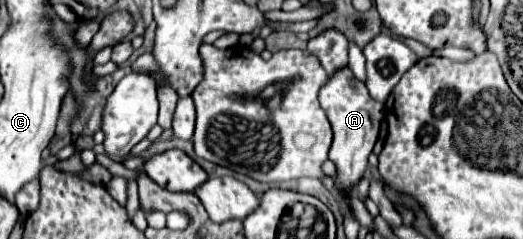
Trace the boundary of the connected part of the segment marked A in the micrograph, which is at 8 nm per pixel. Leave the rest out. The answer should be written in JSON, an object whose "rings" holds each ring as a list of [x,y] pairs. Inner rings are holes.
{"rings":[[[342,68],[336,74],[330,76],[328,84],[320,90],[320,104],[328,114],[328,120],[334,130],[334,142],[330,148],[330,160],[336,164],[336,188],[338,188],[338,206],[342,210],[342,216],[352,214],[350,206],[346,202],[346,196],[350,190],[364,178],[368,168],[368,156],[372,154],[372,148],[378,140],[380,132],[380,120],[384,118],[384,104],[376,102],[370,94],[366,84],[358,82],[350,68]]]}

